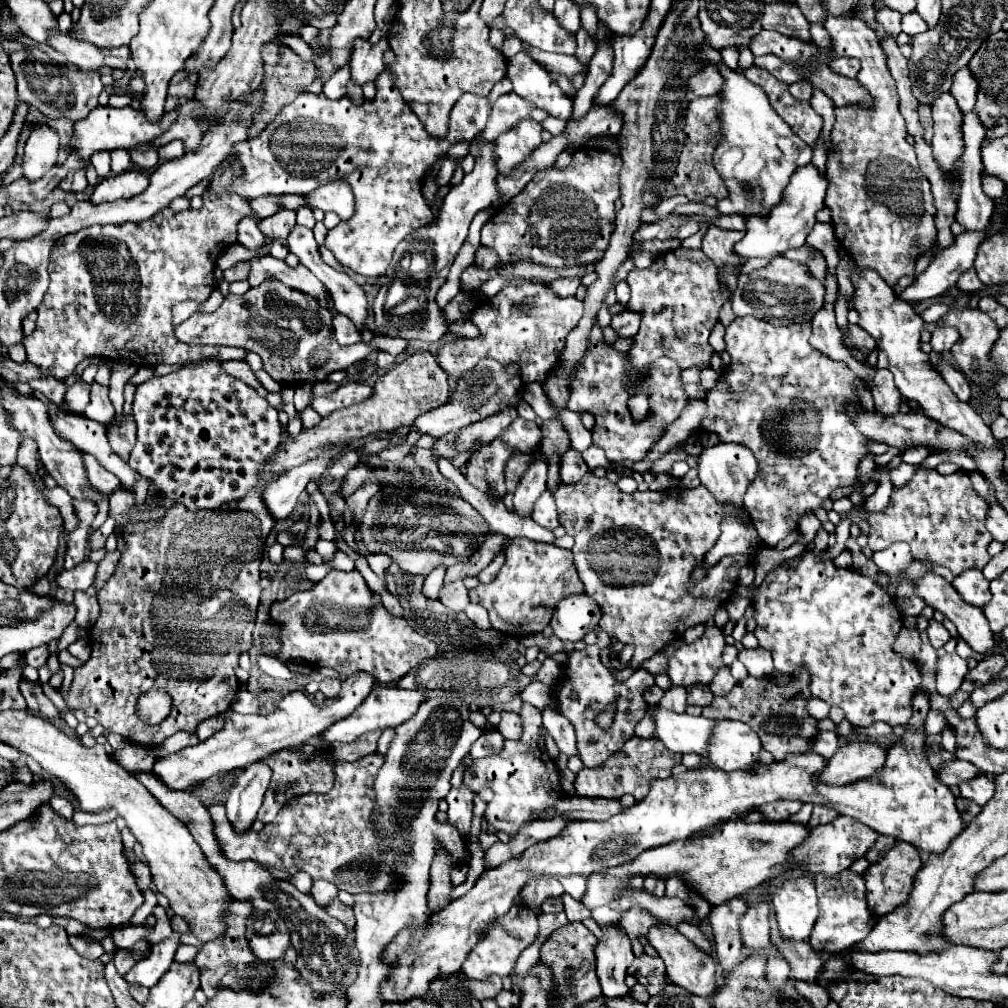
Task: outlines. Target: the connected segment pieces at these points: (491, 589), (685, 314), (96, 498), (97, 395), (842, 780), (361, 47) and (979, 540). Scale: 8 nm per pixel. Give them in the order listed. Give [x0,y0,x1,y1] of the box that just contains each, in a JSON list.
[[469,537,583,637],[625,249,731,389],[87,487,109,536],[85,383,115,425],[819,741,887,785],[351,39,389,85],[865,467,993,575]]

